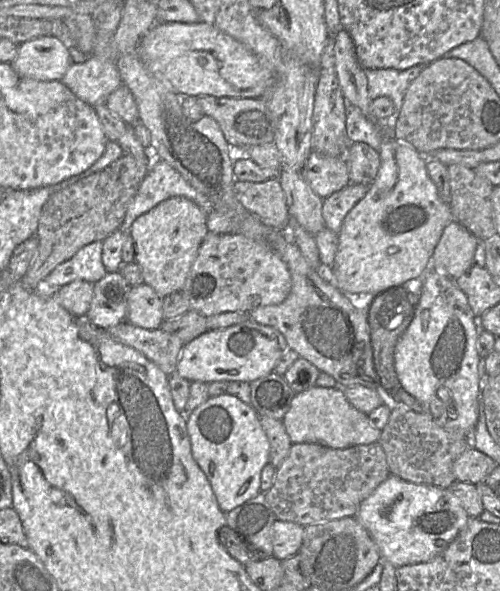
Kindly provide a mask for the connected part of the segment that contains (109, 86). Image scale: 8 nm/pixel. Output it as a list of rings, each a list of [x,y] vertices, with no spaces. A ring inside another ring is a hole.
[[[95,55],[84,63],[72,63],[61,82],[92,107],[105,105],[108,96],[122,84],[115,62]]]

